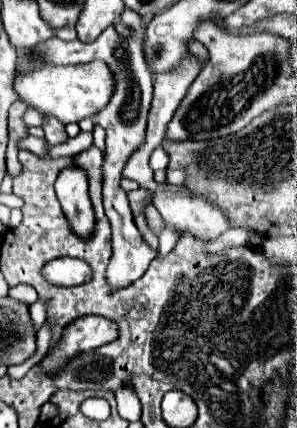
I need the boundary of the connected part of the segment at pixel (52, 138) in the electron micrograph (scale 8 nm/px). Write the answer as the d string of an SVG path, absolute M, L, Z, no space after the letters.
M46 117L46 125L44 125L44 133L46 133L46 141L50 145L60 145L68 139L66 131L64 131L64 123L52 119L52 117Z

